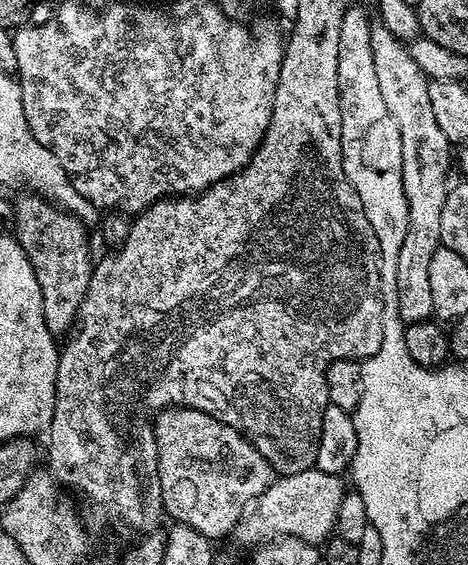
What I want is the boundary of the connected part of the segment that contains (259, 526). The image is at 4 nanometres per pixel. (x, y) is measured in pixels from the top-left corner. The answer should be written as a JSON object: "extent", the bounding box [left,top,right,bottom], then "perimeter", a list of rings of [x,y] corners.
{"extent":[234,468,346,546],"perimeter":[[[317,468],[273,479],[270,487],[240,517],[234,529],[234,537],[238,543],[251,546],[263,545],[273,537],[323,545],[336,531],[338,506],[342,506],[346,491],[344,482],[341,477],[326,474]]]}

